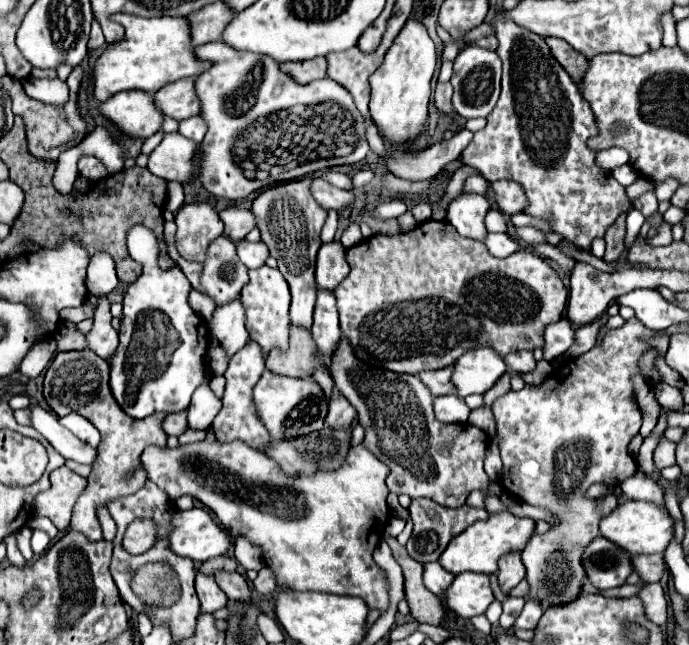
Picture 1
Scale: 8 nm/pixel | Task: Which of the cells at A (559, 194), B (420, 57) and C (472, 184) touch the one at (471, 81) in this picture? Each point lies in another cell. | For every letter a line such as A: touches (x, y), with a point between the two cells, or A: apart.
A: touches (500, 83)
B: apart
C: apart

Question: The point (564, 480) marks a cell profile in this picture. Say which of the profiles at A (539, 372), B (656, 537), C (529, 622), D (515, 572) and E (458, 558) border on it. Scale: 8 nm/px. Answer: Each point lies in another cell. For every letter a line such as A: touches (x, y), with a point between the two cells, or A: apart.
A: touches (543, 380)
B: touches (603, 517)
C: touches (538, 600)
D: touches (523, 565)
E: touches (527, 542)

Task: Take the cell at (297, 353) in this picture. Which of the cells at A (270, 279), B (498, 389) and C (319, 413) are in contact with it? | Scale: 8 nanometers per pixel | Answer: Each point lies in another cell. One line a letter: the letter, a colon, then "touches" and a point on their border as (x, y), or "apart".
A: touches (286, 349)
B: apart
C: touches (286, 375)

